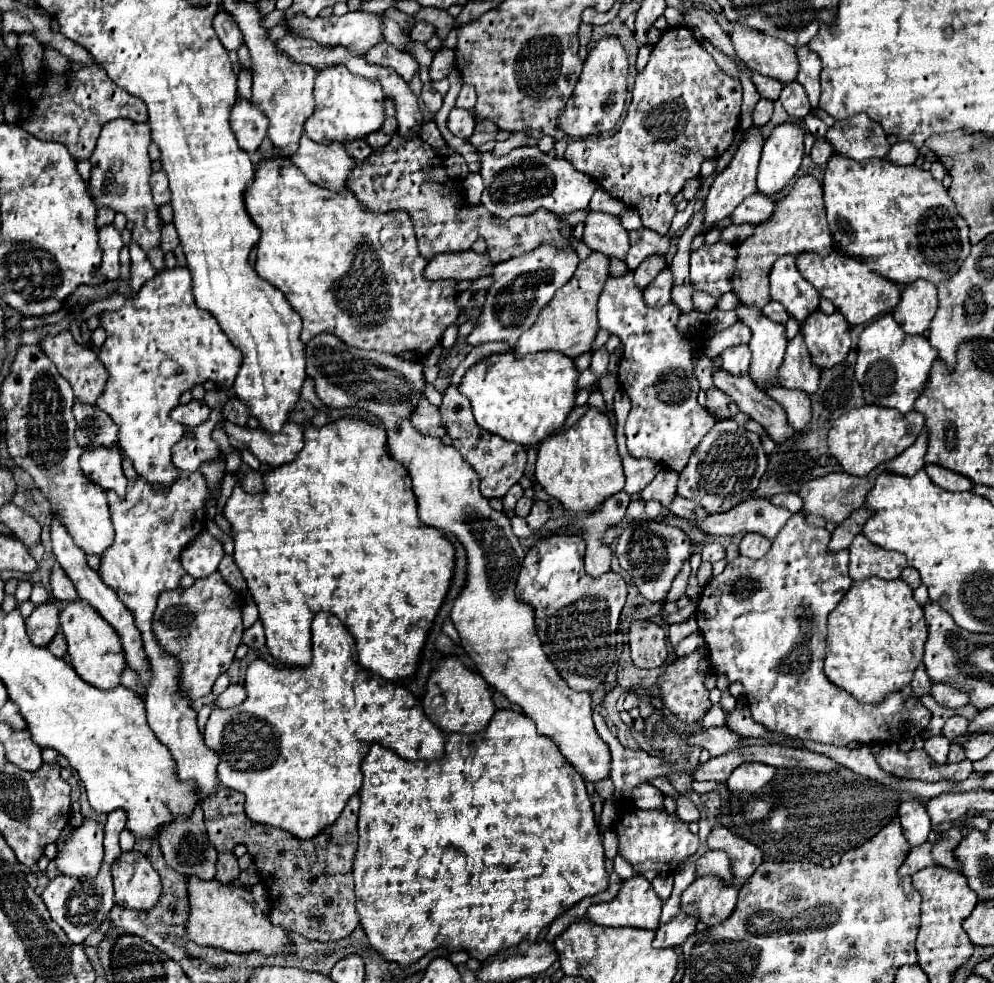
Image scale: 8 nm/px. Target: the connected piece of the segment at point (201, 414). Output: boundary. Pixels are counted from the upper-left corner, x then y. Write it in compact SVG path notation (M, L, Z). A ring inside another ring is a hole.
M191 400L189 404L179 404L175 410L171 410L171 420L183 424L183 426L199 426L209 418L209 406L203 400Z

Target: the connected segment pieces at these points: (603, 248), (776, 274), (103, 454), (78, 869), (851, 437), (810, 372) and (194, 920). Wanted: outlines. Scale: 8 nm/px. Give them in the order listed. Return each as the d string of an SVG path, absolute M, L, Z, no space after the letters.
M591 212L585 220L585 234L583 242L605 256L615 256L619 260L625 260L629 252L629 232L623 228L621 220L611 214L603 212Z
M783 254L775 260L769 274L769 284L771 300L781 302L785 310L799 322L803 322L819 306L819 294L799 274L791 254Z
M119 444L115 446L95 446L85 448L81 454L81 470L91 478L91 482L99 484L103 490L115 490L119 496L125 494L127 478L121 468L123 452Z
M89 818L69 834L67 846L55 858L61 874L71 878L97 876L103 862L103 826Z
M865 404L857 410L849 410L837 418L829 430L829 452L839 460L843 470L853 476L867 476L877 464L891 460L905 452L923 430L923 416L919 412L901 414L893 408L877 404Z
M799 332L787 346L783 360L783 388L799 388L807 394L813 394L819 386L819 368L813 366L811 354L805 346L805 338Z
M189 876L189 918L185 922L187 936L199 946L215 946L231 952L259 950L263 954L285 952L289 946L287 932L269 922L269 918L255 906L249 890L235 884L221 884L217 880L201 880Z

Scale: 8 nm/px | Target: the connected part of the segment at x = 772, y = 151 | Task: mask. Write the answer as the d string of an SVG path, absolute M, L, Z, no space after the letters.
M783 122L775 126L771 136L765 140L759 174L757 192L775 194L787 186L795 176L803 160L803 128L795 122Z

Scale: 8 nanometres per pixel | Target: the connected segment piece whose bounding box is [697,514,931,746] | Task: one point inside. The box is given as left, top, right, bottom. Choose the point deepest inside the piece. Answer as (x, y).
(764, 621)

